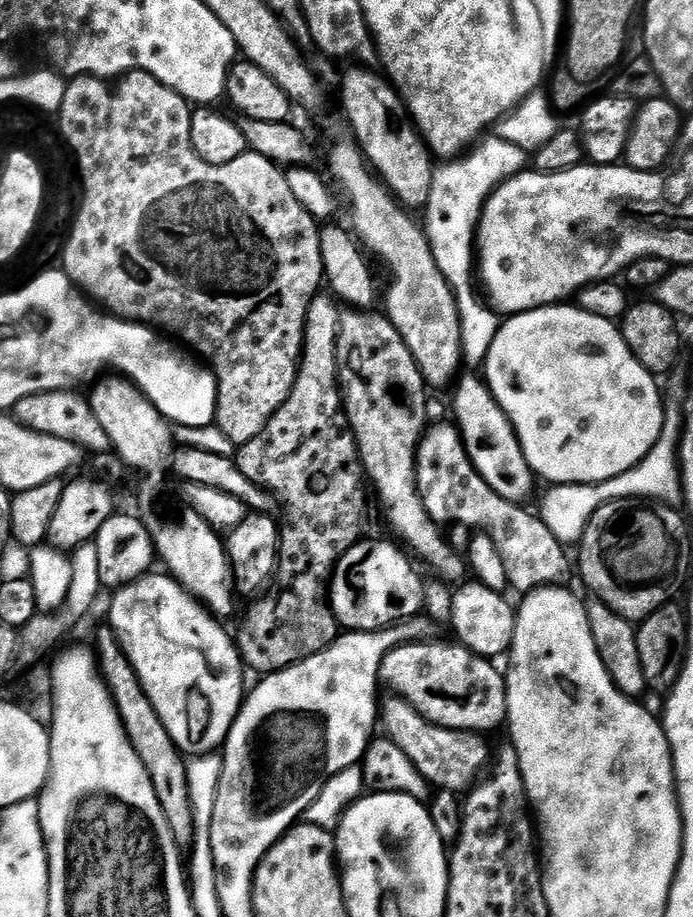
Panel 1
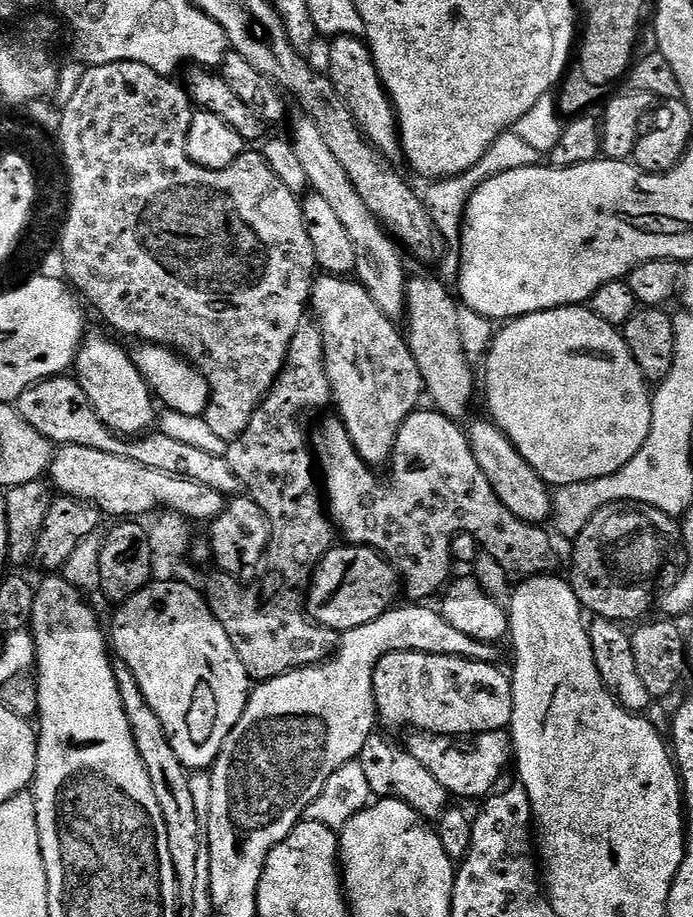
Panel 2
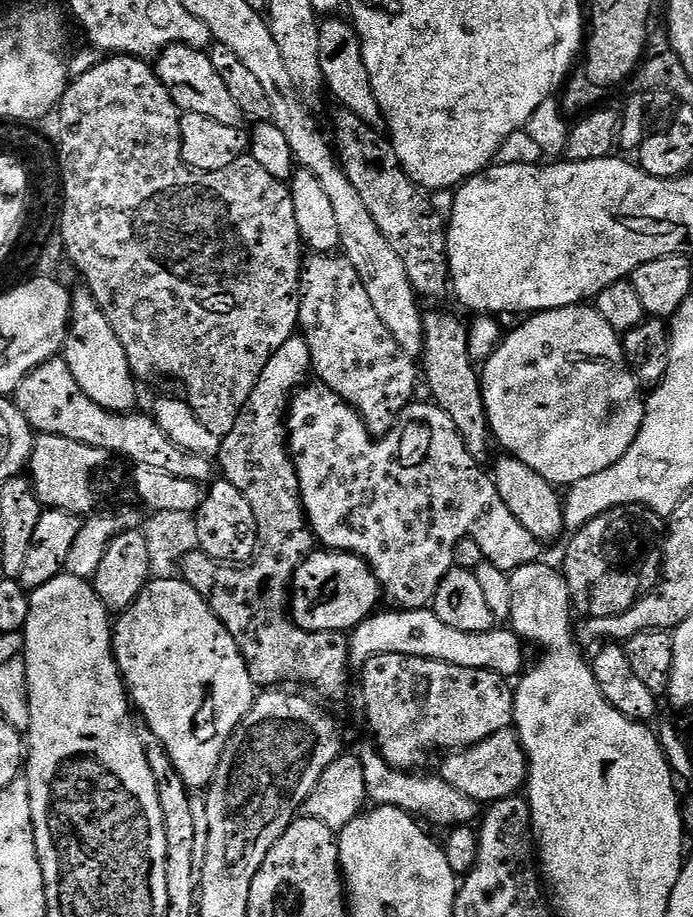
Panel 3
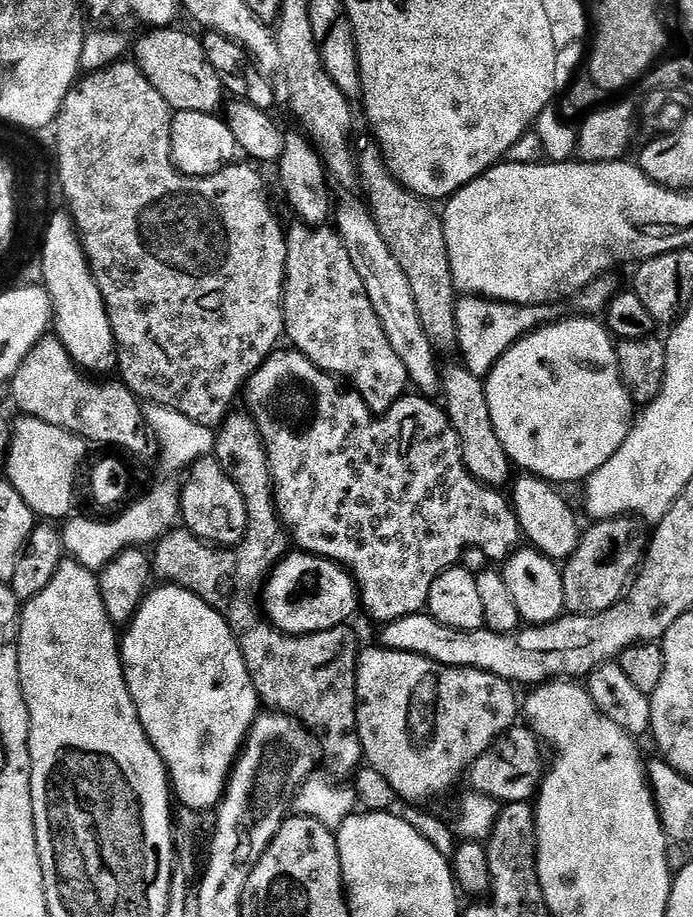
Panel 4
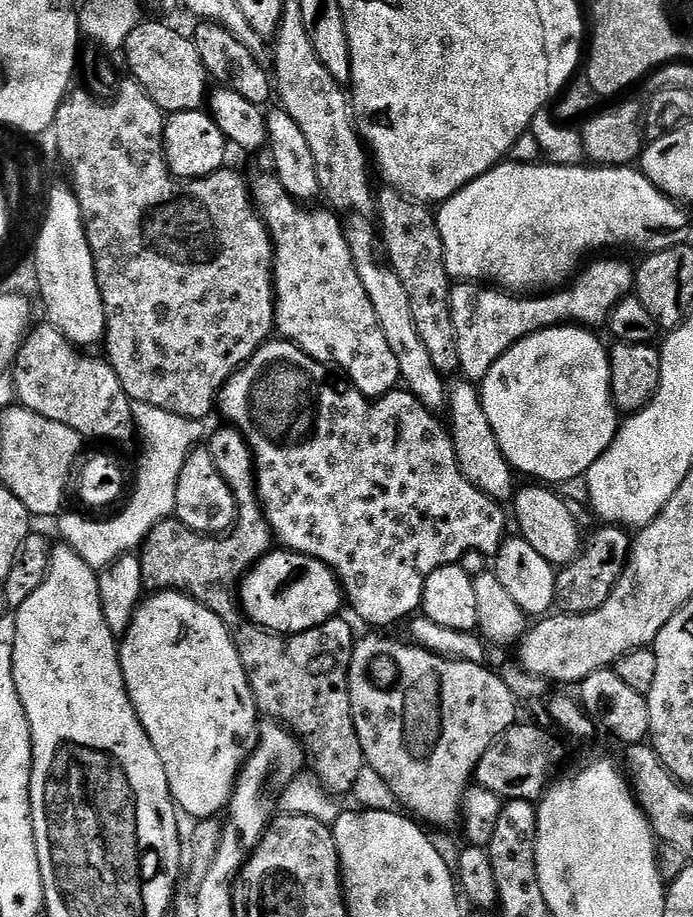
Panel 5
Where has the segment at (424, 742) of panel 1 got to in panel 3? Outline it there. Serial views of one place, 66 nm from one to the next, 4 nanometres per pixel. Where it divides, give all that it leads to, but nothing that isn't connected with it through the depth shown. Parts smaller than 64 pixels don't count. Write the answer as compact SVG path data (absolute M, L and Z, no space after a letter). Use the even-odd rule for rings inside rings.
M512 728L498 730L498 734L490 734L490 738L482 742L472 744L468 748L449 751L445 756L448 757L438 769L439 777L480 806L488 806L497 800L515 796L527 785L528 759L520 737Z

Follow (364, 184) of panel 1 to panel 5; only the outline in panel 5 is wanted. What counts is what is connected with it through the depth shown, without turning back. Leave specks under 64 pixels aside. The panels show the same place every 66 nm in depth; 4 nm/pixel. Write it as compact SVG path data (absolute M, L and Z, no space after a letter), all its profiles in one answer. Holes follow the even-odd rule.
M463 378L457 380L453 388L451 385L447 389L446 413L448 412L449 421L447 420L447 423L450 425L458 466L466 479L489 500L493 502L511 501L518 488L515 480L517 477L490 426L490 418L486 418L484 403L480 400L480 388L471 380Z

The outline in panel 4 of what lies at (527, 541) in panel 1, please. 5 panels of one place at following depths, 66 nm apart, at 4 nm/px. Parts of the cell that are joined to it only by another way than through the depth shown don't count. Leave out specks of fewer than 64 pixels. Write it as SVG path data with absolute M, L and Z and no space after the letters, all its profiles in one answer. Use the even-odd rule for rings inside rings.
M277 350L268 356L266 362L262 362L262 366L246 385L246 397L248 396L246 408L252 419L256 421L268 455L268 470L274 485L276 513L280 515L280 520L283 521L299 549L311 555L322 556L326 560L334 560L338 564L343 564L352 573L363 611L365 608L374 619L380 620L379 622L401 620L404 616L423 613L428 602L430 586L434 586L439 576L459 561L464 548L479 548L486 554L489 562L496 562L496 560L503 562L516 553L522 544L522 533L516 511L513 510L509 497L505 493L504 496L500 493L503 491L487 484L481 484L479 480L472 477L470 470L464 465L458 434L448 421L448 413L439 403L433 402L423 394L405 394L398 402L394 402L394 406L390 406L390 410L375 416L364 405L364 399L359 392L355 390L344 392L345 385L338 382L337 377L331 372L324 372L316 368L301 352L287 351Z

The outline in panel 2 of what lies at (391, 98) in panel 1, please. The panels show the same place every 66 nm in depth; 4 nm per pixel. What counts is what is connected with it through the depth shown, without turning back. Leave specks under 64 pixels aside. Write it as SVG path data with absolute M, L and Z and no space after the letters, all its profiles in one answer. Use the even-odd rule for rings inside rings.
M337 36L331 41L332 49L328 52L329 68L326 75L332 85L342 94L342 102L350 106L350 114L364 131L364 137L369 140L382 155L396 158L401 155L400 133L396 122L396 108L388 92L382 86L378 70L372 61L372 52L367 43L358 36Z

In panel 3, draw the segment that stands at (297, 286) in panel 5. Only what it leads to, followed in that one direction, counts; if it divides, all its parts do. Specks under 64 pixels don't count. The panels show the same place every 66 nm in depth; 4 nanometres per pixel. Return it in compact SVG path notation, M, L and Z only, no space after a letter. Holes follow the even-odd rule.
M312 254L305 259L300 273L298 328L304 341L310 346L311 371L320 375L317 376L319 383L325 384L347 404L351 404L373 436L385 436L405 406L413 403L416 380L418 384L418 364L413 357L406 355L398 342L394 342L390 330L386 330L386 322L382 322L382 318L378 318L378 313L374 310L370 294L366 294L366 286L362 286L362 278L358 278L358 270L354 270L354 266L350 266L343 255Z

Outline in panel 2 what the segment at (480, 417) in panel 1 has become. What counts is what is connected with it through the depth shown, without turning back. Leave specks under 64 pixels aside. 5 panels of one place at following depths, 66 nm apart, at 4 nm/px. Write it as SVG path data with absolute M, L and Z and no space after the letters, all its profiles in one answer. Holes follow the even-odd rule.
M488 418L476 420L472 425L467 425L466 435L478 466L482 466L482 474L486 474L502 506L510 510L510 514L522 518L528 524L543 525L552 515L553 493L549 485L544 483L543 478L526 462L526 458L518 454L508 435Z

